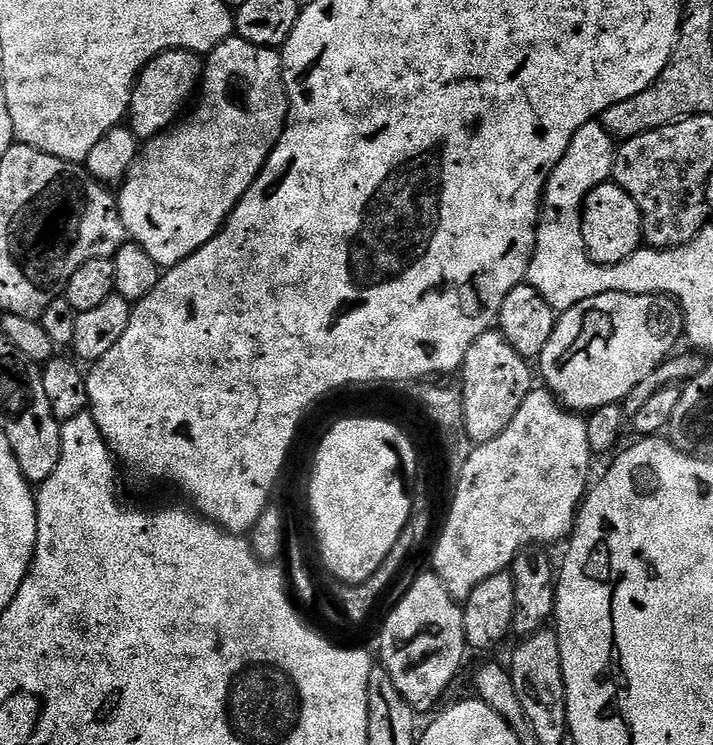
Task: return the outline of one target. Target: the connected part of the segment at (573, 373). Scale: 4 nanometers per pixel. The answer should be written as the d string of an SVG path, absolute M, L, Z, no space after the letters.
M611 292L610 294L598 294L594 298L586 298L586 302L578 302L578 306L570 306L570 310L559 313L556 325L554 326L554 334L550 334L550 342L546 342L546 350L542 350L542 354L538 357L538 365L540 364L540 374L538 370L538 376L540 376L543 383L546 385L549 392L564 405L565 408L577 413L577 414L587 414L592 412L595 408L601 408L602 406L610 406L611 404L620 404L625 398L630 394L630 390L634 390L634 386L638 386L638 382L642 382L642 378L646 378L646 374L653 372L656 367L661 364L664 360L667 360L669 356L673 355L677 351L676 343L682 340L684 336L684 312L680 308L679 303L673 300L670 296L631 296L625 292Z

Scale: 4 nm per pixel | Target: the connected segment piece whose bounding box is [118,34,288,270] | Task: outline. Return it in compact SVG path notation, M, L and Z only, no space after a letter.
M232 35L207 53L195 104L196 112L189 111L179 123L153 136L141 147L140 155L118 188L125 233L131 243L142 246L164 270L190 258L219 234L246 190L260 177L274 146L282 138L284 127L288 125L288 95L284 89L280 52L275 48L254 46L254 42Z

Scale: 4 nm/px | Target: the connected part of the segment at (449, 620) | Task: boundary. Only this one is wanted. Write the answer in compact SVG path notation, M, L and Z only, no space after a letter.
M427 574L428 576L420 576L408 589L404 592L404 597L397 602L392 608L392 613L384 620L384 625L380 628L380 656L378 652L378 660L385 670L390 674L390 678L394 682L394 686L398 686L398 694L402 694L402 698L406 698L408 705L418 714L428 712L444 695L448 692L448 687L456 680L456 675L460 672L460 667L464 664L464 652L466 653L466 645L464 642L464 610L458 601L446 590L446 586L435 574Z

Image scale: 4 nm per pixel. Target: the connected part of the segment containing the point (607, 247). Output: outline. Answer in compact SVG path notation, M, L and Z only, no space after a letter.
M614 182L599 184L584 199L584 210L582 213L584 221L582 222L582 234L586 242L588 257L595 264L621 264L624 260L630 260L641 251L644 238L644 223L642 214L626 194Z

